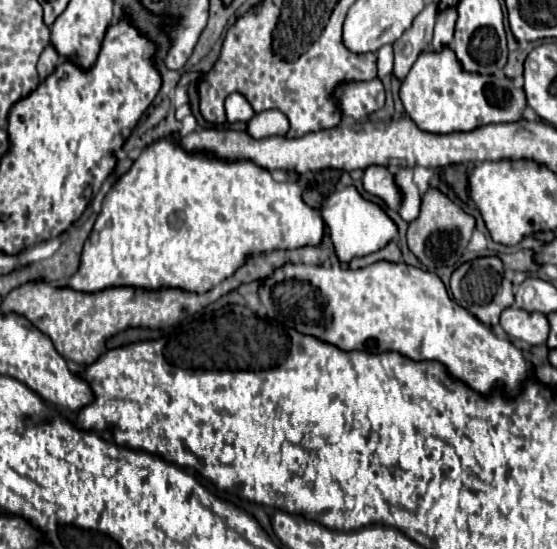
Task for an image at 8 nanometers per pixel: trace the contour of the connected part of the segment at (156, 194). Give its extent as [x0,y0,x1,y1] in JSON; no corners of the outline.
[60,138,324,294]

